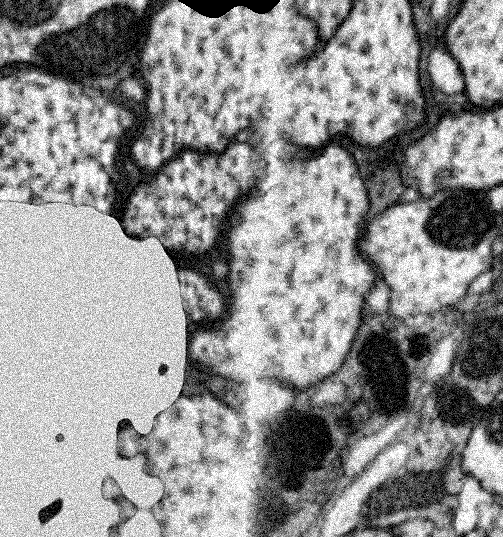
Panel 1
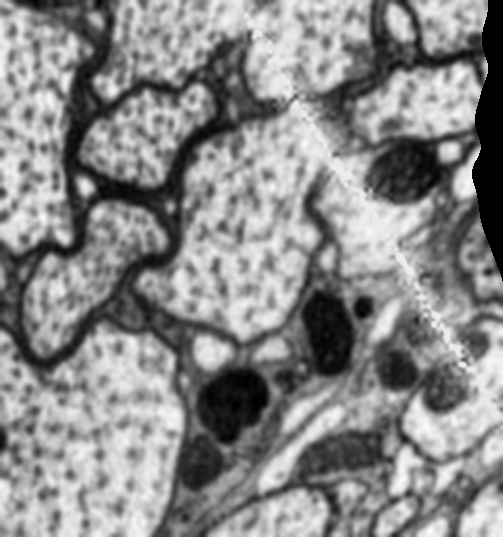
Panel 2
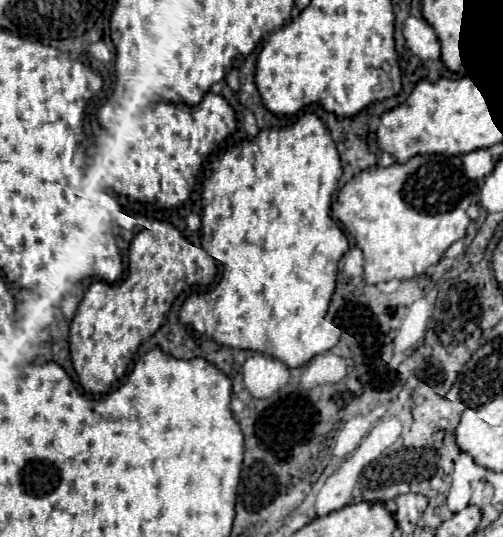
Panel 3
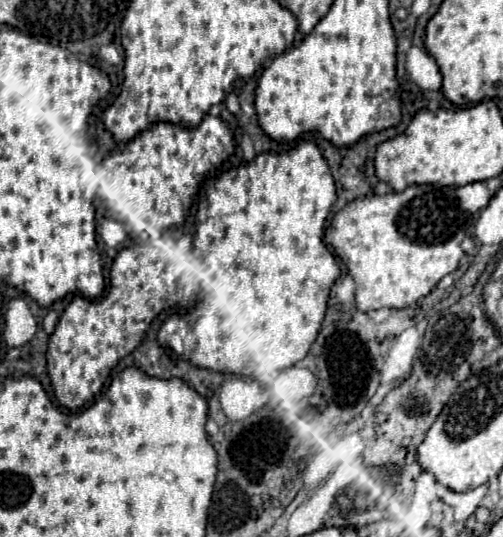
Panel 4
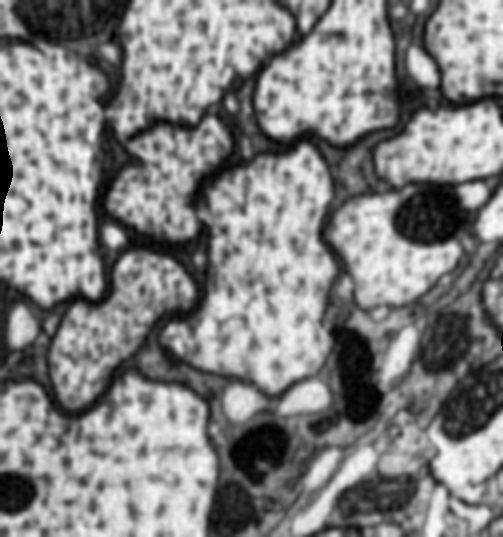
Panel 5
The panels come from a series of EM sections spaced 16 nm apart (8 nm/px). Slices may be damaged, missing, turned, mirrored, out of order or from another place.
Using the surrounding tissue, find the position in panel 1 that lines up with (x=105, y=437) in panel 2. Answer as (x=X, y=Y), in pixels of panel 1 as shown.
(x=169, y=505)

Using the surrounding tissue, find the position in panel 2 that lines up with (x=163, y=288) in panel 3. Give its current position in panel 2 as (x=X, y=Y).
(x=117, y=260)

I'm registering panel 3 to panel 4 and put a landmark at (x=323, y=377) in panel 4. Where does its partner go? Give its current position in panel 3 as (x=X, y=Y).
(x=358, y=362)

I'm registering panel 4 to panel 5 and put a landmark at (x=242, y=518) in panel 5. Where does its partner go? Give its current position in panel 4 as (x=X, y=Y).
(x=241, y=516)

